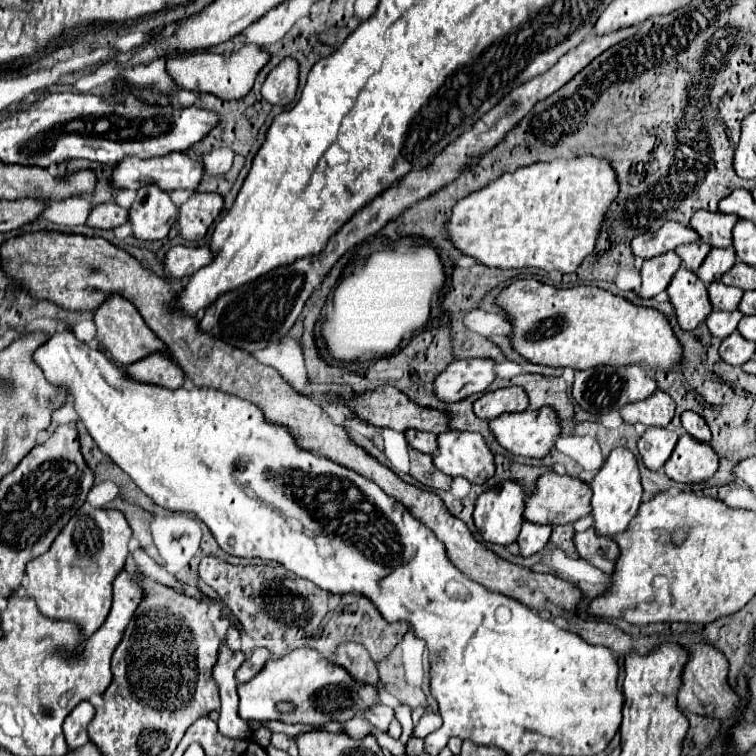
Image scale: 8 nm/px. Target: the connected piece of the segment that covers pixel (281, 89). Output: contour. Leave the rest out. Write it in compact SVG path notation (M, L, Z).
M283 59L265 79L263 97L271 105L289 105L295 99L299 83L299 63L295 59Z

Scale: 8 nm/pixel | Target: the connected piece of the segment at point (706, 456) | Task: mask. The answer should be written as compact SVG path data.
M683 435L663 469L677 483L705 481L717 471L717 459L709 443L699 443L691 435Z

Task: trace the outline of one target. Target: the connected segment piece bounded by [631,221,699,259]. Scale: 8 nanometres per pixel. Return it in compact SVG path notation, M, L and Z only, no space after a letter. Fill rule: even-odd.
M669 221L653 235L635 237L631 241L631 251L635 257L651 259L651 257L675 251L679 245L687 245L697 239L699 239L699 235L691 227L681 225L677 221Z

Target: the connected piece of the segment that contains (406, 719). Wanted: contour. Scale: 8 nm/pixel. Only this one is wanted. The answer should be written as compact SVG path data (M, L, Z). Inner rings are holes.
M399 705L395 707L395 719L403 725L403 733L401 733L401 741L407 743L411 739L411 729L413 729L413 721L411 721L411 707L409 705Z

